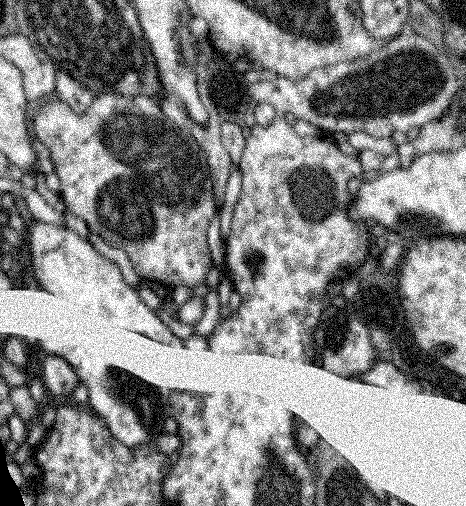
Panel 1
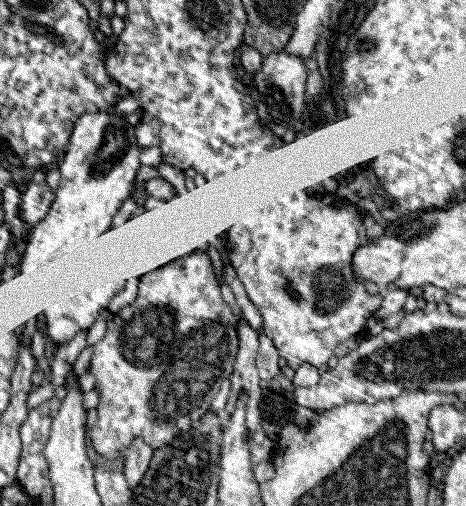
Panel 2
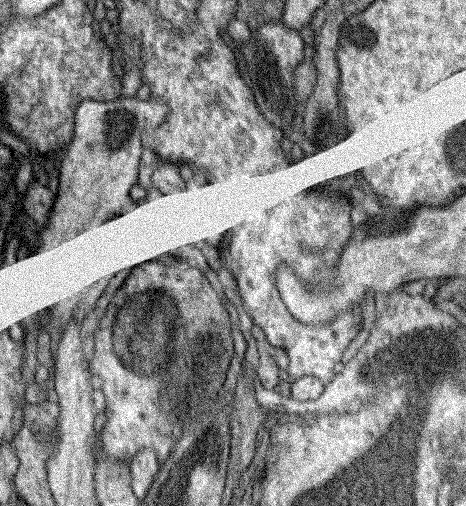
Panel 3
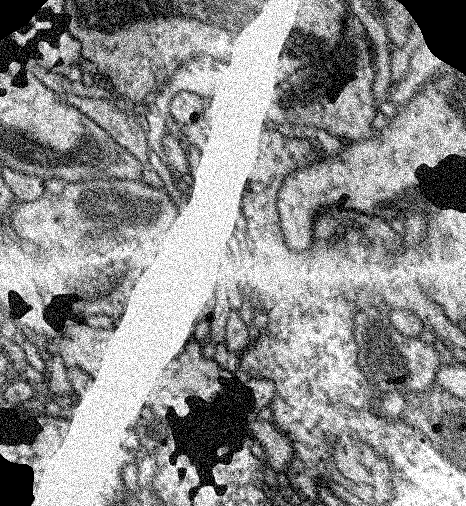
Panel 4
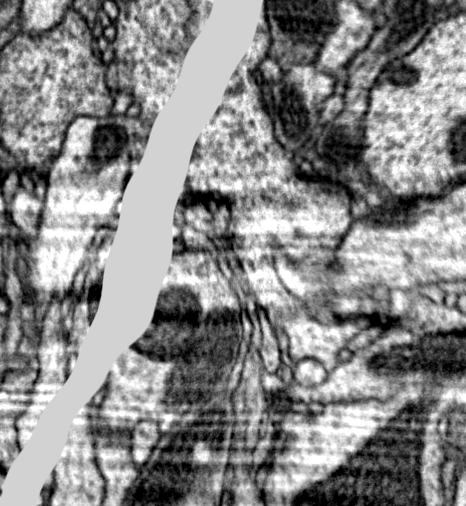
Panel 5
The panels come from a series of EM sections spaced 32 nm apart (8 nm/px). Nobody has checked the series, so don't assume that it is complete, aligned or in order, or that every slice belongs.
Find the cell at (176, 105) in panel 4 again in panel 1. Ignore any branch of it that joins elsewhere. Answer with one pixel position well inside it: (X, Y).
(263, 114)

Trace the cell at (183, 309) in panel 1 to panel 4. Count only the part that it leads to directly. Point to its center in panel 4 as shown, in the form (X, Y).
(236, 334)

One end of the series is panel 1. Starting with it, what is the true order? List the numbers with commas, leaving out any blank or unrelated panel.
1, 2, 5, 3, 4

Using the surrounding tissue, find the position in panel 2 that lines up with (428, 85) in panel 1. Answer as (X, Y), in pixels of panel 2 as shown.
(465, 343)

